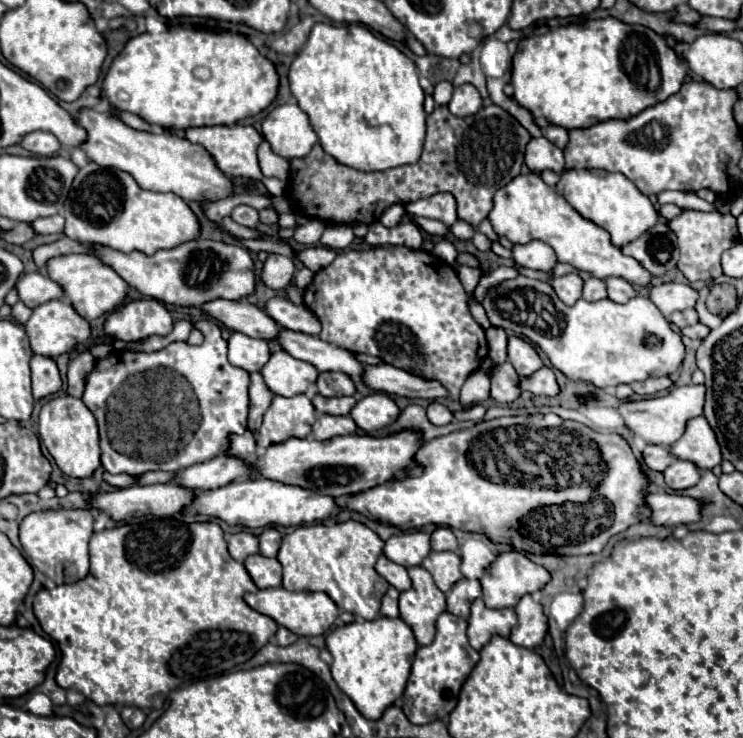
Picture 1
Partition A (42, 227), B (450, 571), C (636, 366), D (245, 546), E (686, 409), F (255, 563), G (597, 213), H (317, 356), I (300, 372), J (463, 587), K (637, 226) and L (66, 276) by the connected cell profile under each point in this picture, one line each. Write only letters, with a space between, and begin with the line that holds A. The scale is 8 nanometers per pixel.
A
B
C
D
E
F
G K
H
I
J
L

